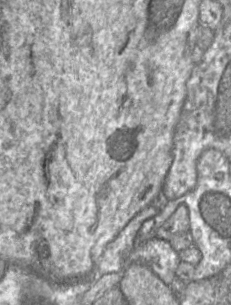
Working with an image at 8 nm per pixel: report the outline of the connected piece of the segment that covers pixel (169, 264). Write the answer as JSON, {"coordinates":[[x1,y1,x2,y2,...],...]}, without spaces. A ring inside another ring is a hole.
{"coordinates":[[153,238,134,247,128,256,126,265,134,262,148,266,169,286,176,277,176,269,181,259,169,241]]}

